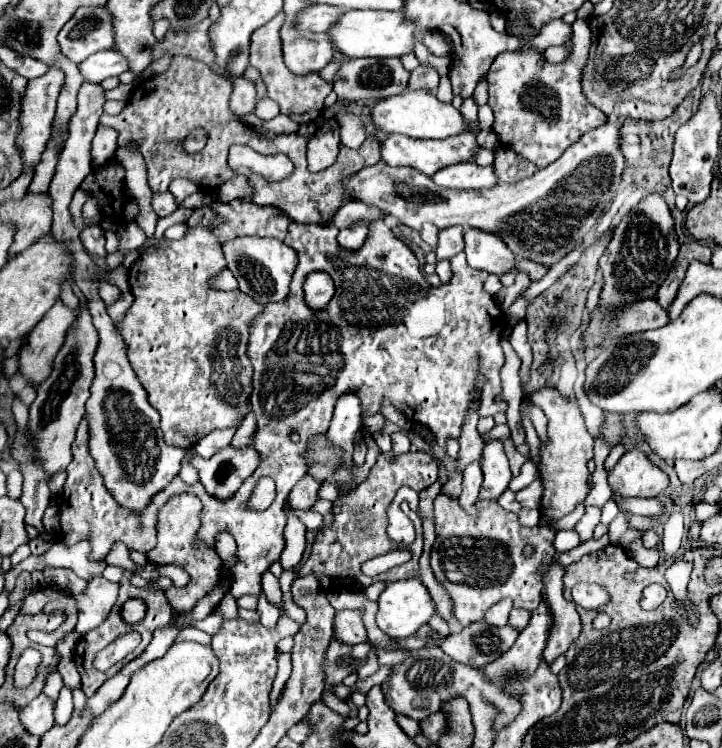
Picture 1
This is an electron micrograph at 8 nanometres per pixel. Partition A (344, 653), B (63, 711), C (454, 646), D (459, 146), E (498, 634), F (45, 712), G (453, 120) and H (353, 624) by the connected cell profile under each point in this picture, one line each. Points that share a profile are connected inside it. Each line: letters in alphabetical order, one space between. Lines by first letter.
A
B
C E
D
F
G
H

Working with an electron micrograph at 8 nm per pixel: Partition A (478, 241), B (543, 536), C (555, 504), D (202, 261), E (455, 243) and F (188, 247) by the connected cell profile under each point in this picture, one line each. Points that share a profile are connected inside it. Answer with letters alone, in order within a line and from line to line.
A
B
C
D F
E

